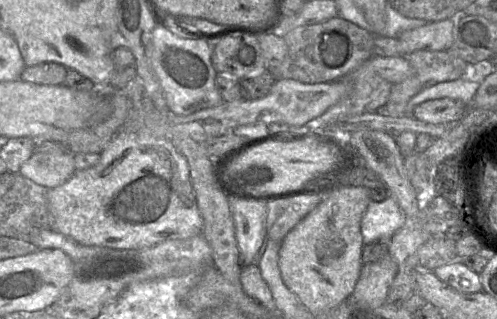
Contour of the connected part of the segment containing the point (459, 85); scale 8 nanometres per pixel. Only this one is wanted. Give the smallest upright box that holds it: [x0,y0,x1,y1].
[407,78,480,115]

